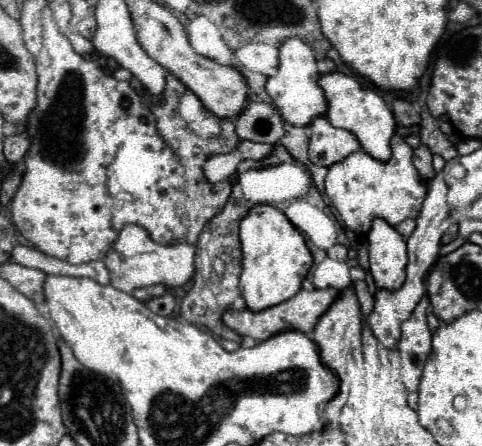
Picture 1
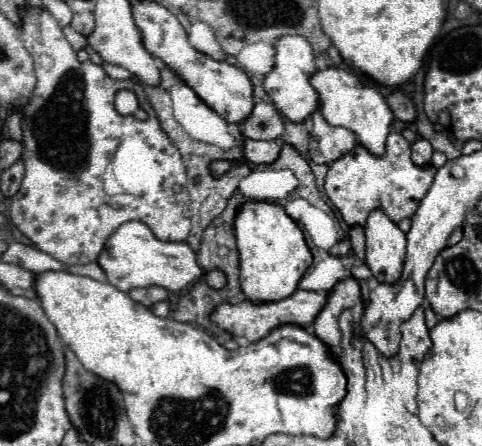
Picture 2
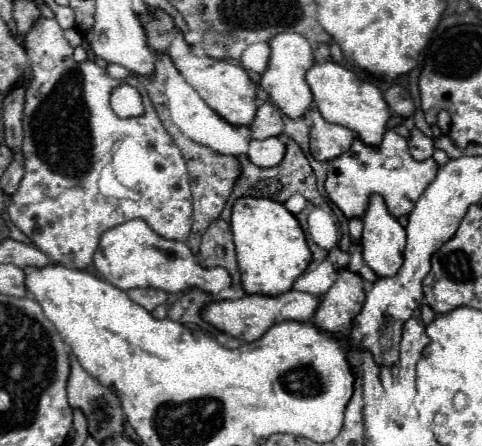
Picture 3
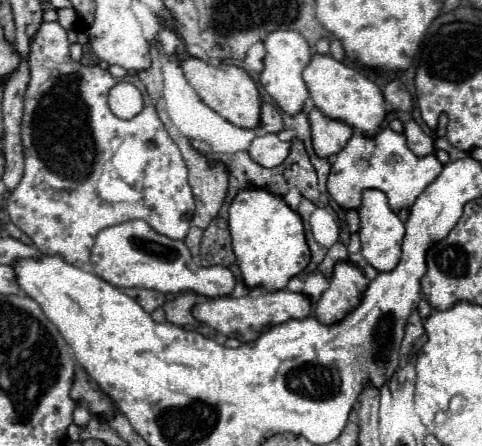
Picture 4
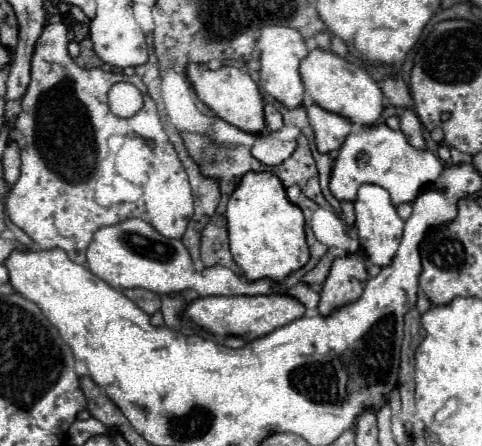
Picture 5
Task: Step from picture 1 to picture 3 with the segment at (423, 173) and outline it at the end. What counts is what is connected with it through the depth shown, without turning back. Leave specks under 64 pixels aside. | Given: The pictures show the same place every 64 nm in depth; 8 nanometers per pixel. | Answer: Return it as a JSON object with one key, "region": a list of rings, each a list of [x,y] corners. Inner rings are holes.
{"region":[[[418,128],[412,130],[412,138],[410,138],[410,152],[414,160],[428,160],[434,152],[434,144],[428,136],[424,136]]]}

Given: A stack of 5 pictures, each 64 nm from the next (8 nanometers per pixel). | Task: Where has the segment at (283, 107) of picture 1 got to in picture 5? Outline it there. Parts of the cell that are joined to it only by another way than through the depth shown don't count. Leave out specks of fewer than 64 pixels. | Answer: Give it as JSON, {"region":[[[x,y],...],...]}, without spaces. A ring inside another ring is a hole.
{"region":[[[264,26],[264,28],[260,28],[258,48],[260,48],[260,64],[262,64],[262,68],[260,68],[262,88],[272,98],[276,98],[282,106],[286,106],[290,110],[298,108],[304,98],[304,84],[302,84],[298,66],[304,60],[304,56],[308,56],[308,48],[306,48],[302,34],[298,30],[286,28],[286,26]]]}

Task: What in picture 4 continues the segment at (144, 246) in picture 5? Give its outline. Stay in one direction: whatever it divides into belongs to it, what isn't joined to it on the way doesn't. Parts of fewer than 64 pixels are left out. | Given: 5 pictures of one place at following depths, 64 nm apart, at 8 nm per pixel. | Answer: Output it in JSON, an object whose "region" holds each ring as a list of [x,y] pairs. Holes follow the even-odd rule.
{"region":[[[128,220],[110,228],[104,228],[96,236],[92,248],[94,272],[118,288],[150,288],[162,294],[180,294],[186,290],[198,292],[208,298],[226,296],[234,290],[234,276],[224,266],[202,268],[196,266],[188,246],[182,240],[172,240],[152,230],[144,220]]]}

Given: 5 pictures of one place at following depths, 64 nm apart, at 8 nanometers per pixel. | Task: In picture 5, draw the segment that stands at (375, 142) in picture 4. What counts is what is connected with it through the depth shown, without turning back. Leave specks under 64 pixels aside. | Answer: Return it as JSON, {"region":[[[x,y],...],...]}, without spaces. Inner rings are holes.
{"region":[[[386,124],[362,128],[356,134],[350,134],[342,148],[338,150],[338,160],[332,168],[330,192],[336,200],[354,202],[356,192],[362,184],[376,184],[388,190],[394,206],[402,202],[412,202],[428,184],[436,182],[442,174],[442,162],[428,150],[416,150],[408,144],[406,136],[400,130],[392,130]]]}

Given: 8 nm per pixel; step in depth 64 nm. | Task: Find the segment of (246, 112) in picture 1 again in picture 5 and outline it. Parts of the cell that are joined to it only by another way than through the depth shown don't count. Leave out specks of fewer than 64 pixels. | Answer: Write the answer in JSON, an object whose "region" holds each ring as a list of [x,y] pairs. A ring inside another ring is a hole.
{"region":[[[274,104],[264,106],[264,120],[266,120],[266,130],[270,130],[270,132],[280,130],[284,126],[282,124],[282,114],[278,112],[278,108]]]}

